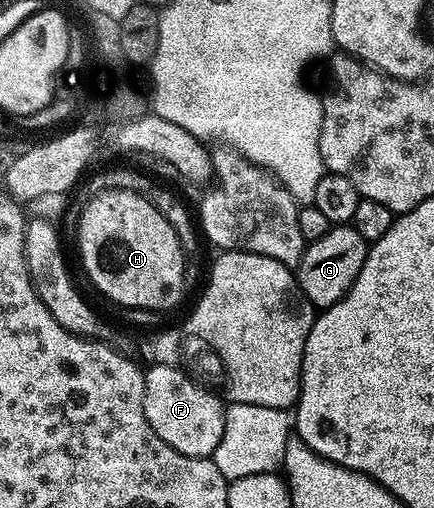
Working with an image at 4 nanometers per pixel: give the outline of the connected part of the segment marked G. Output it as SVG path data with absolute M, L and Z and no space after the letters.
M332 226L328 234L324 234L324 238L307 243L302 251L302 259L296 265L296 275L302 292L315 309L328 309L346 296L346 291L352 286L352 282L356 282L364 266L367 251L368 241L360 238L360 234L352 226Z

